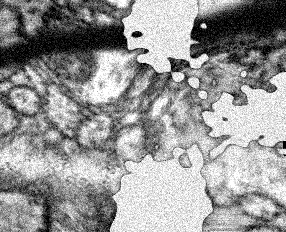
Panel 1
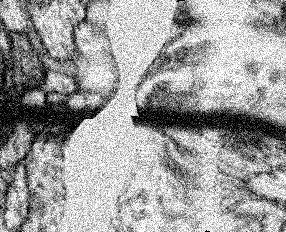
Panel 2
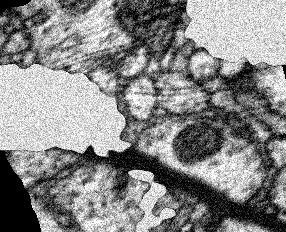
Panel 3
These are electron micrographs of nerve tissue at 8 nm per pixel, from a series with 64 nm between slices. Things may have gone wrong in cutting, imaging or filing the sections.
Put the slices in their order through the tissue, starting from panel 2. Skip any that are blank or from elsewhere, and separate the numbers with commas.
2, 1, 3

